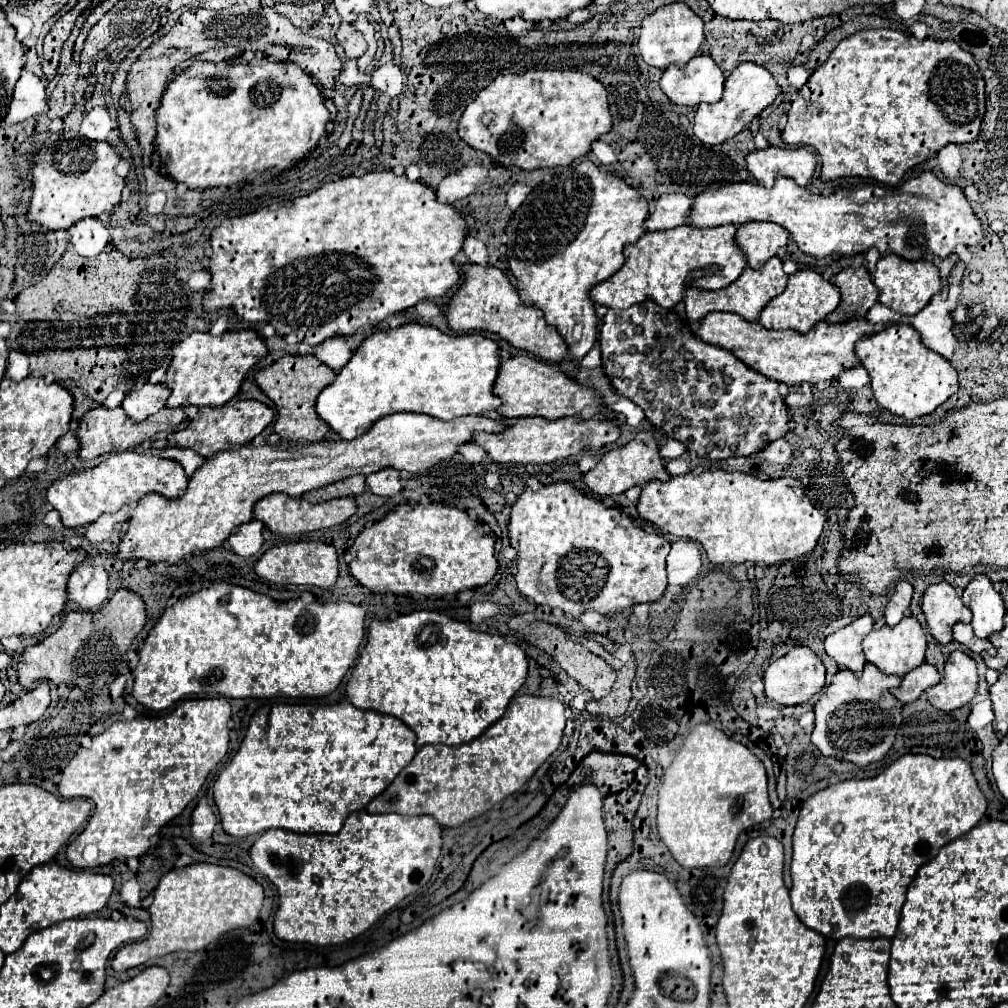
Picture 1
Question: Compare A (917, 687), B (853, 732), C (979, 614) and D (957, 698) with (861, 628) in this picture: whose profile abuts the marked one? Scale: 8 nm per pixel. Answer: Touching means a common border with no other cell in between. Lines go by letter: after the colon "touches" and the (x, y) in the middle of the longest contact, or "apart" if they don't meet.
A: apart
B: touches (853, 672)
C: apart
D: apart

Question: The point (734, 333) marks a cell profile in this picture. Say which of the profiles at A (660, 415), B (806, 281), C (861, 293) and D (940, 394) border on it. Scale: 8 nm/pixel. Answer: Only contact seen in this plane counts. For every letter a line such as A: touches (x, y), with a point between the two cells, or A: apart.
A: touches (734, 355)
B: touches (788, 328)
C: touches (843, 322)
D: touches (860, 339)

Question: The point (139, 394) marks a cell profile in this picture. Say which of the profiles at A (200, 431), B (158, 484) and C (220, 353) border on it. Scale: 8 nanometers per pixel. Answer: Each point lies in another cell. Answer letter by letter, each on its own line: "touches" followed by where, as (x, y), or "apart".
A: apart
B: apart
C: touches (168, 390)

